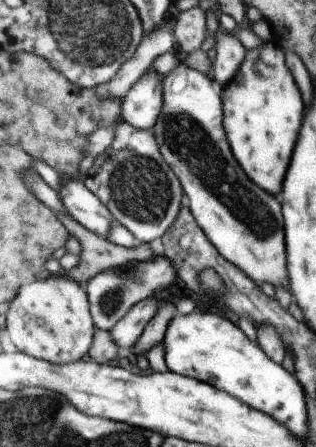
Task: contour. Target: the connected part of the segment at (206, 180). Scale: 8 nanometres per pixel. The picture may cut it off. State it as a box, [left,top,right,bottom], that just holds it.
[150,55,290,290]

